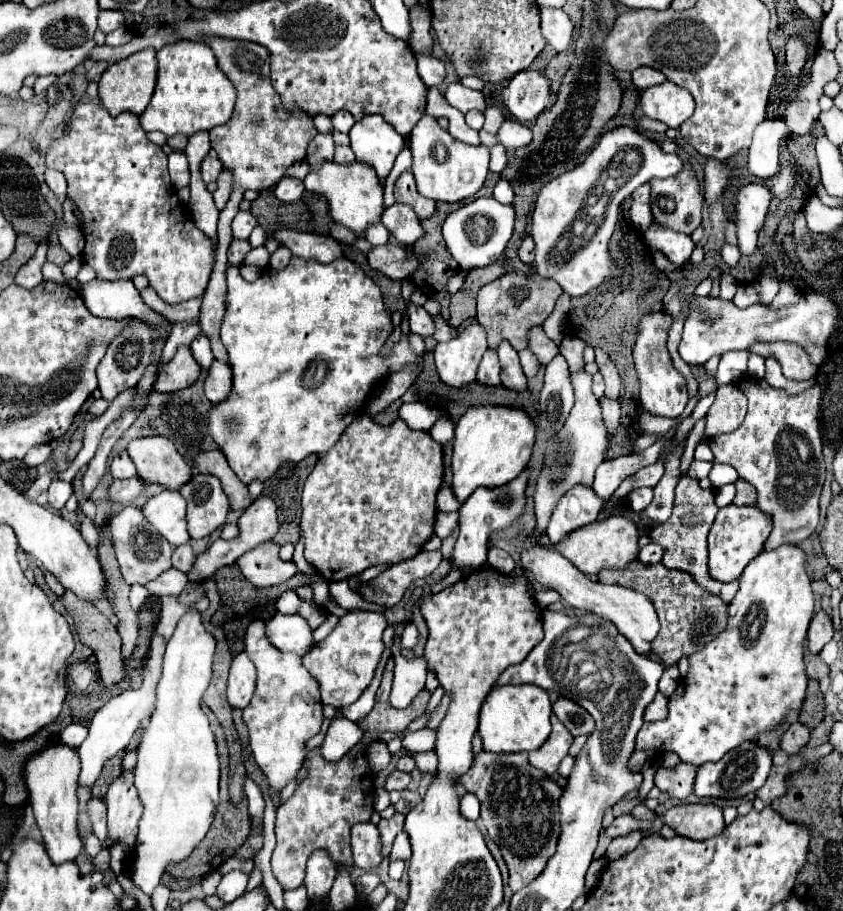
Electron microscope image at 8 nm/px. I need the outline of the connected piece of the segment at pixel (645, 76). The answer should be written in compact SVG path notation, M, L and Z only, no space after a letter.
M638 67L634 73L632 73L632 83L638 87L638 89L648 89L652 85L660 85L664 83L666 77L664 73L660 73L658 69L652 69L652 67Z

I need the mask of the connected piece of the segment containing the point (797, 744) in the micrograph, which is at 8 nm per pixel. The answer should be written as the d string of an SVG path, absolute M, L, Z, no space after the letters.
M794 723L788 727L788 731L780 739L780 749L788 755L796 755L800 747L804 747L810 741L810 731L802 723Z

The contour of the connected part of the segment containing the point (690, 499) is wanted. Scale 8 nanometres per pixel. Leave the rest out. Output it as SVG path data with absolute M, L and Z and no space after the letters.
M682 475L678 485L676 485L676 499L674 499L674 513L670 515L670 519L662 525L658 525L652 531L652 543L664 547L664 557L662 563L670 569L680 569L690 573L692 577L696 577L696 581L700 585L704 585L704 589L708 589L710 593L722 597L726 603L730 603L738 591L738 579L732 583L722 583L712 579L712 575L708 573L708 547L706 547L706 539L708 539L708 531L714 523L714 517L718 513L718 505L714 501L714 491L712 489L702 489L700 483L688 475Z

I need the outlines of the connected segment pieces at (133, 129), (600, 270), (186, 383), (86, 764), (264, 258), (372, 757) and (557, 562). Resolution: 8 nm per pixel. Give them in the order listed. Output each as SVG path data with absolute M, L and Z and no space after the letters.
M100 103L78 105L66 127L66 135L48 151L46 163L64 173L68 195L84 215L84 261L96 271L98 279L132 279L142 273L148 277L150 287L156 289L158 297L168 305L202 297L214 263L212 239L202 231L198 233L186 205L180 203L168 177L168 155L146 137L138 115L124 111L112 117Z
M630 127L606 131L580 165L544 185L538 195L532 223L538 273L554 279L570 297L590 293L606 279L618 277L620 269L610 261L608 241L618 223L620 203L650 179L672 177L678 169L682 159L664 153L656 139Z
M188 347L178 349L174 355L174 361L166 369L162 369L162 377L154 383L154 391L158 393L176 393L182 389L188 389L192 383L198 381L202 369L192 357L192 351Z
M154 631L152 643L150 643L150 653L144 665L144 677L140 689L126 689L118 697L110 699L102 709L96 711L96 715L90 721L90 733L86 741L76 749L80 757L80 775L78 775L78 787L92 787L94 781L100 777L102 765L114 757L118 751L126 749L134 737L134 733L144 727L150 721L150 715L154 713L154 703L156 703L156 687L162 677L162 663L164 663L164 651L166 651L166 639Z
M258 247L258 249L252 249L246 259L244 259L244 265L256 265L256 267L266 267L268 265L268 251L264 247Z
M376 741L374 745L370 745L370 749L366 749L365 755L372 769L371 771L374 773L382 771L390 763L390 759L392 759L392 755L386 749L386 743L382 743L382 741Z
M534 543L532 549L522 553L522 565L534 573L534 577L540 585L558 591L570 607L588 611L588 613L596 613L602 619L614 623L616 629L632 641L632 645L638 653L644 653L644 655L650 653L650 641L658 635L660 623L658 623L658 615L646 595L626 589L626 587L618 587L618 585L602 585L602 583L590 581L584 573L574 569L574 565L570 565L570 561L566 561L562 555L546 549L542 543Z

